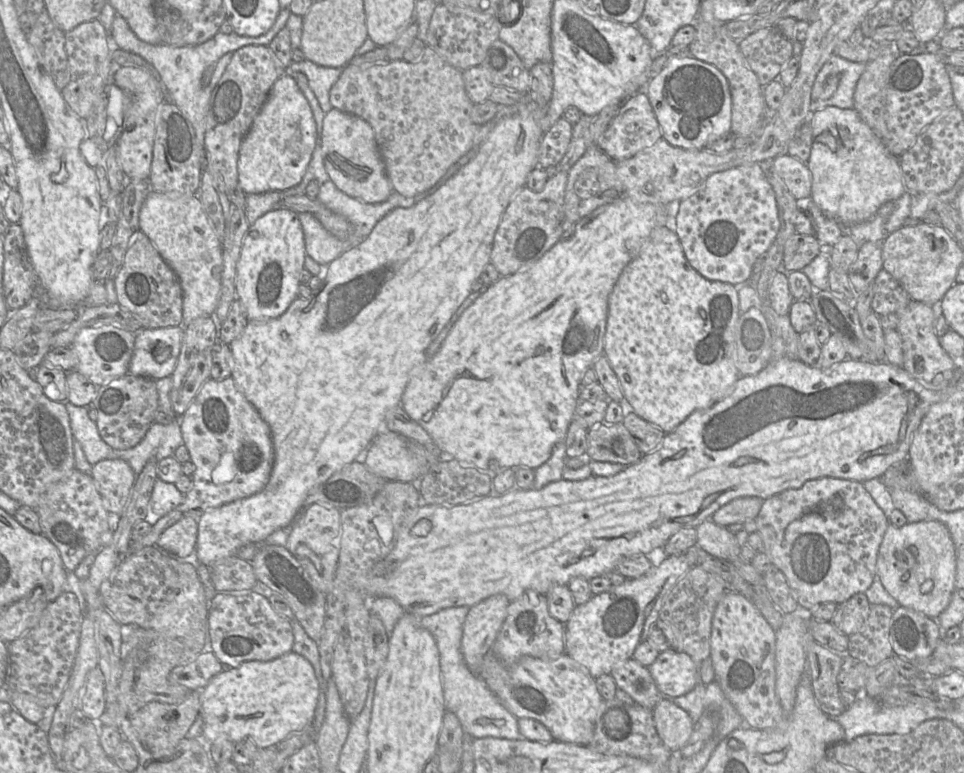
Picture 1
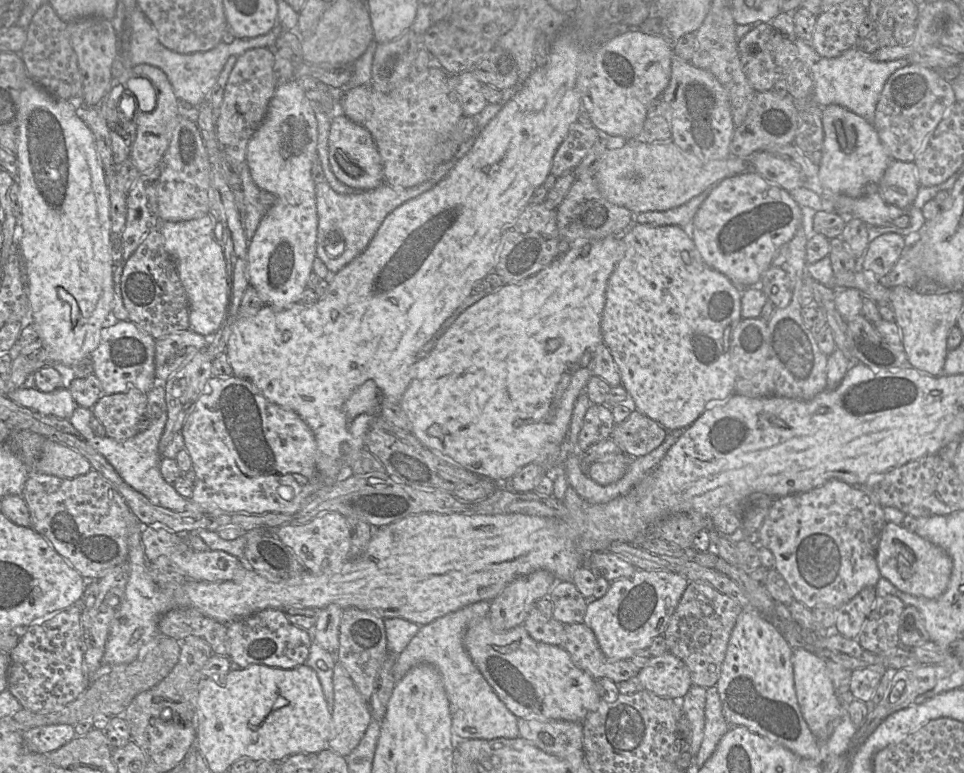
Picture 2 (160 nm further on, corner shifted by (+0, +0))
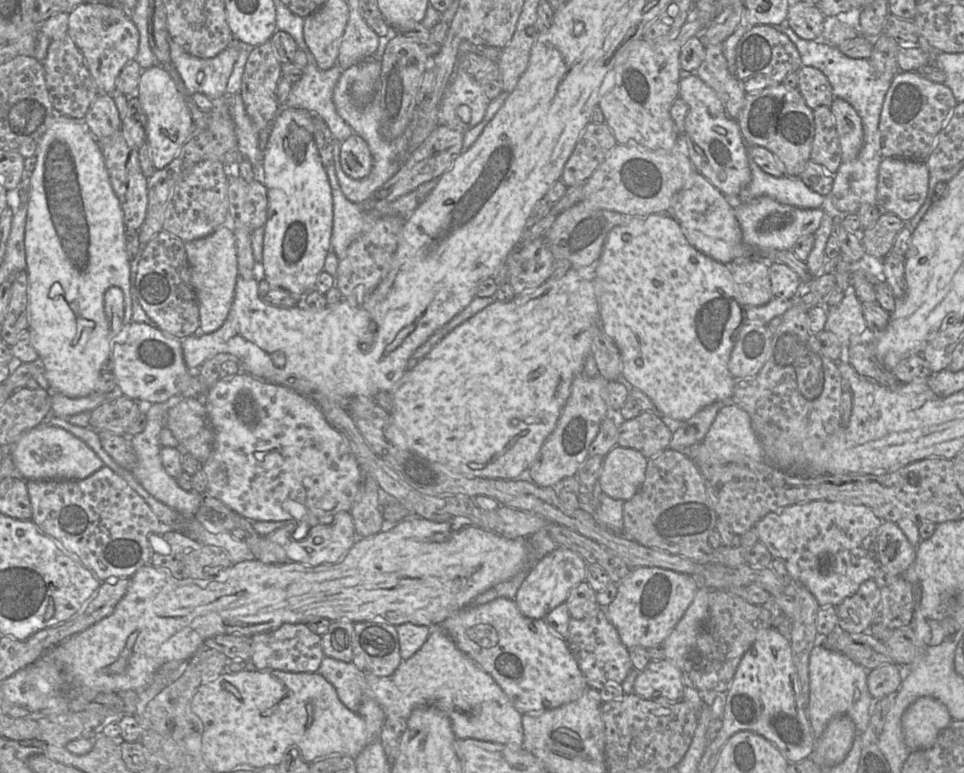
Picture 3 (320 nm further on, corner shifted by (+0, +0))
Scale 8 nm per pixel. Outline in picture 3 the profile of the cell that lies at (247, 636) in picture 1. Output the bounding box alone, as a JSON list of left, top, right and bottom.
[251,623,323,673]

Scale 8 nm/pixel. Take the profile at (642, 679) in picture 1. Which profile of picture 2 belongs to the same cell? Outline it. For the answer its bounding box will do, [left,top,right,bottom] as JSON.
[562,623,640,684]

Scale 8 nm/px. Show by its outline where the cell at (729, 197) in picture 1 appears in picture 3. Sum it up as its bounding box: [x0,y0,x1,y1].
[733,196,825,251]

